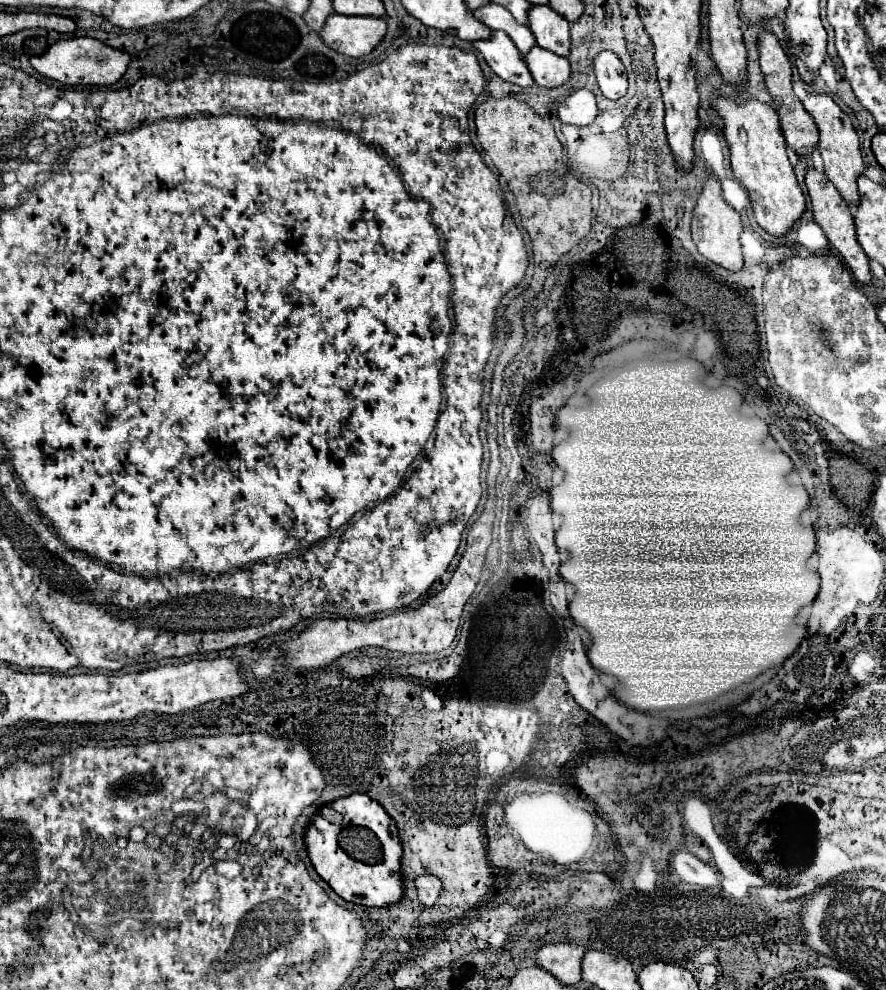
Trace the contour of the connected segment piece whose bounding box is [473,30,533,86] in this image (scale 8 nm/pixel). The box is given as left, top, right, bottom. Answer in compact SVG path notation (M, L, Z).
M493 30L491 38L473 42L473 48L483 54L483 58L491 66L491 70L497 76L501 76L503 80L519 84L519 86L533 84L533 78L531 78L525 62L521 62L521 52L515 48L515 44L511 42L511 38L505 32Z

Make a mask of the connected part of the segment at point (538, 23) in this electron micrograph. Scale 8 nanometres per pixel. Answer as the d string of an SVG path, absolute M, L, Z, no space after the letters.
M531 6L527 20L527 26L537 40L537 46L559 56L569 54L569 22L561 18L561 14L557 14L549 6Z

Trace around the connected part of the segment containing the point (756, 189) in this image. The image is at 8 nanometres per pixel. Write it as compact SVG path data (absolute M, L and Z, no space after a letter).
M725 94L715 96L711 106L723 120L723 136L731 148L733 176L747 188L759 226L773 236L787 234L797 216L805 212L805 200L785 152L785 138L775 108L759 100L729 100Z

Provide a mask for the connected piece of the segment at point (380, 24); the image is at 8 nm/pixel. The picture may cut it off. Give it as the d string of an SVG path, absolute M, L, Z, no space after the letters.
M331 14L319 30L321 40L345 56L365 56L385 36L385 20L373 16Z

